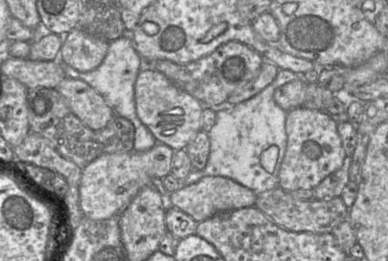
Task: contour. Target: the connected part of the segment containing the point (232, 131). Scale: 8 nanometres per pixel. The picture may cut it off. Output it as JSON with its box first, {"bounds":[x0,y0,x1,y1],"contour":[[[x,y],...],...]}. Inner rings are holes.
{"bounds":[183,69,304,194],"contour":[[[280,69],[277,74],[277,77],[271,84],[266,86],[262,91],[260,91],[253,97],[249,98],[248,100],[240,102],[238,104],[229,104],[228,101],[226,101],[223,104],[220,104],[219,106],[205,106],[205,107],[212,107],[217,111],[216,123],[211,128],[211,130],[208,132],[209,139],[210,139],[209,158],[208,158],[206,166],[201,170],[193,169],[190,172],[190,174],[183,180],[183,184],[189,185],[189,184],[195,183],[205,176],[224,176],[224,177],[228,177],[228,178],[231,178],[231,179],[237,181],[238,183],[242,184],[243,186],[246,186],[247,188],[253,190],[253,192],[255,192],[256,194],[260,194],[264,191],[271,190],[271,189],[278,187],[279,186],[279,171],[280,171],[280,167],[281,167],[282,161],[285,156],[285,152],[286,152],[286,148],[287,148],[287,141],[288,141],[288,137],[287,137],[287,133],[286,133],[286,118],[287,118],[288,111],[284,110],[276,103],[276,101],[274,99],[274,92],[277,88],[283,86],[286,83],[289,83],[289,82],[297,80],[297,79],[303,79],[303,75],[304,75],[304,73],[296,73],[289,69]]]}

